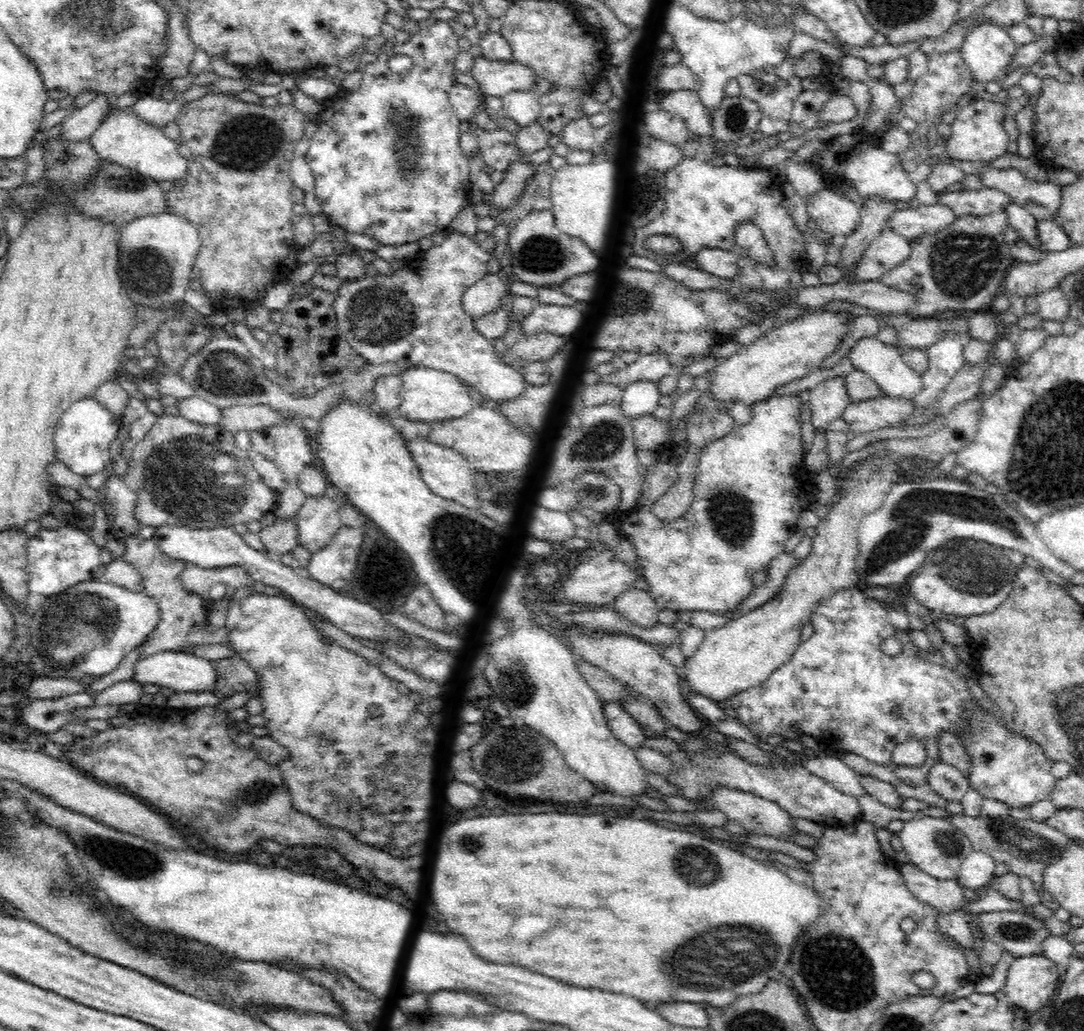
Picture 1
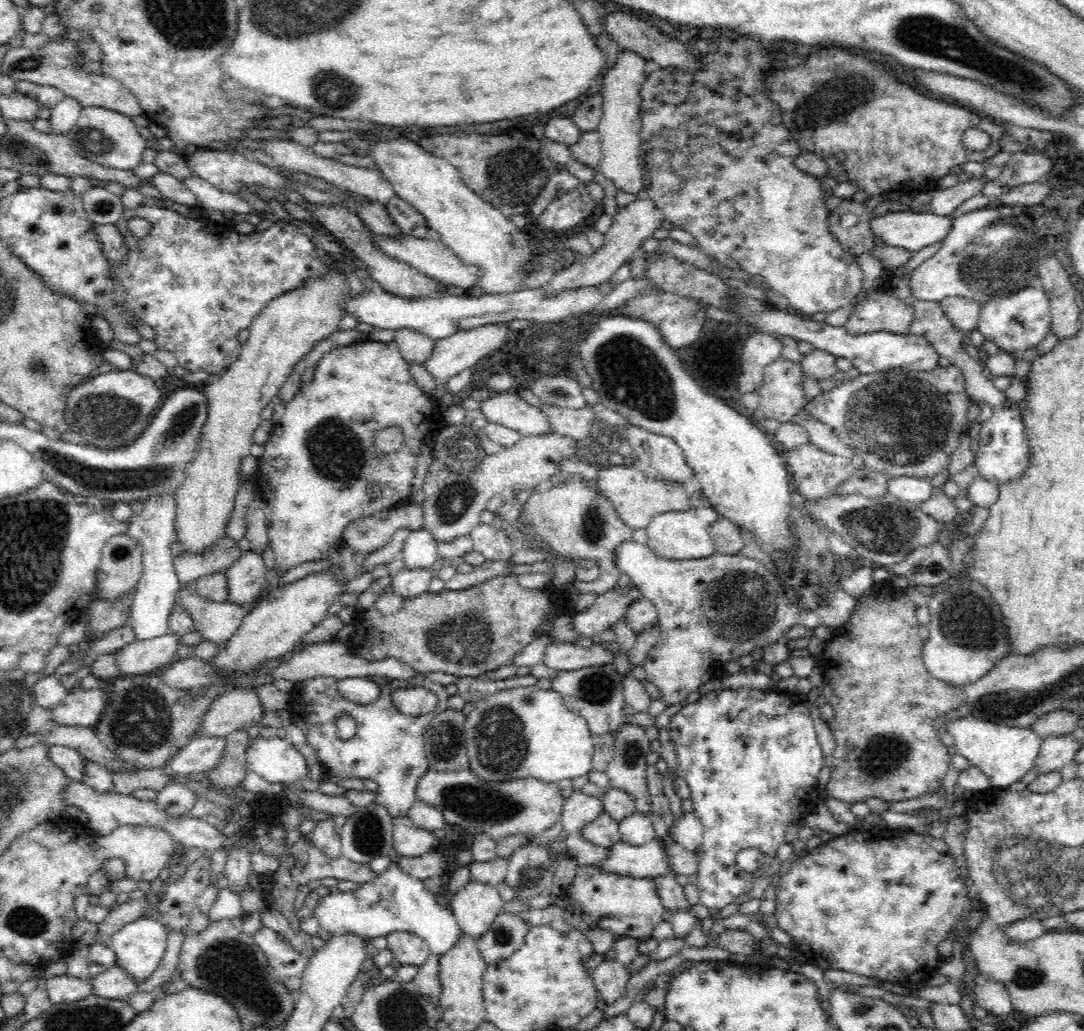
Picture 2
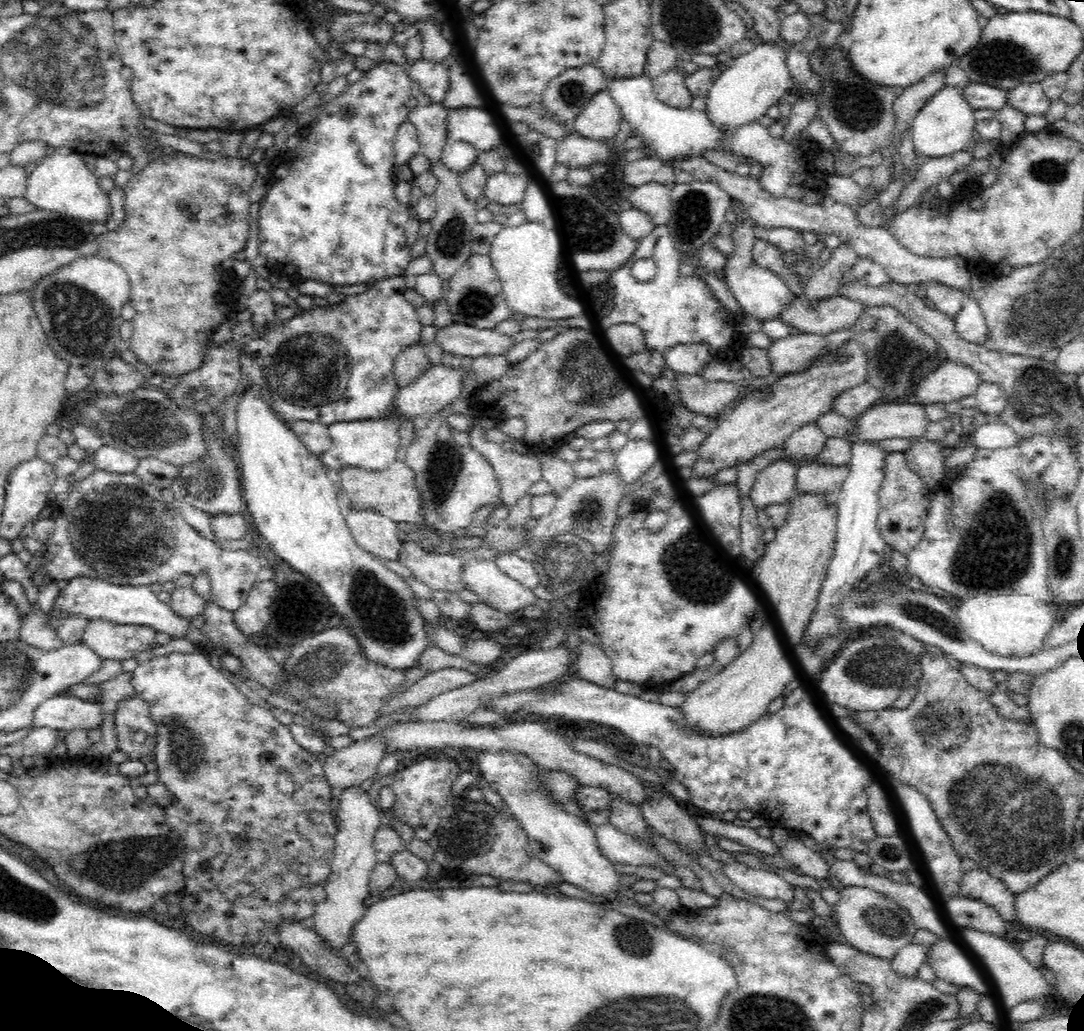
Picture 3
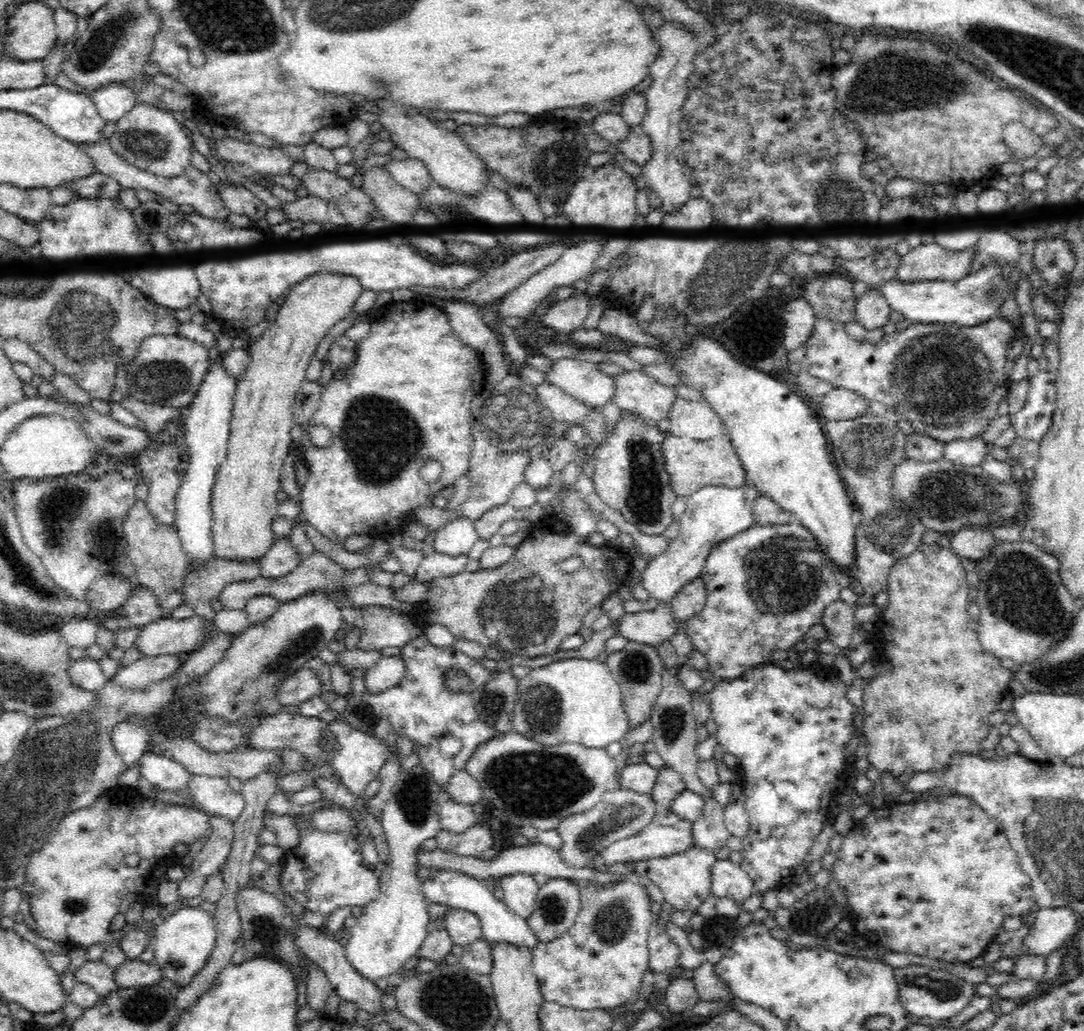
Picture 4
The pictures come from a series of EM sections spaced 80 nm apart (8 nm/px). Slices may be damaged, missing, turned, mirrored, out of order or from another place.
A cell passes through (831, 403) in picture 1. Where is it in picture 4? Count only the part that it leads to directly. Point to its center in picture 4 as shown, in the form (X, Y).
(282, 558)

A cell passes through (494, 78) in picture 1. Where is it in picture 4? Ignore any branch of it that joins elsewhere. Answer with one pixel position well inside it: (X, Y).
(667, 835)

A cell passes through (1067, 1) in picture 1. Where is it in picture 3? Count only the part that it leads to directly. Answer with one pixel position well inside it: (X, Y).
(1029, 98)

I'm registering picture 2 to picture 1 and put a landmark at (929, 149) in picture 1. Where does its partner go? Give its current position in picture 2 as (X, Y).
(184, 829)

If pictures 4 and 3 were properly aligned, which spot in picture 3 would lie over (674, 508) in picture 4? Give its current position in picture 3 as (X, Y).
(410, 451)

